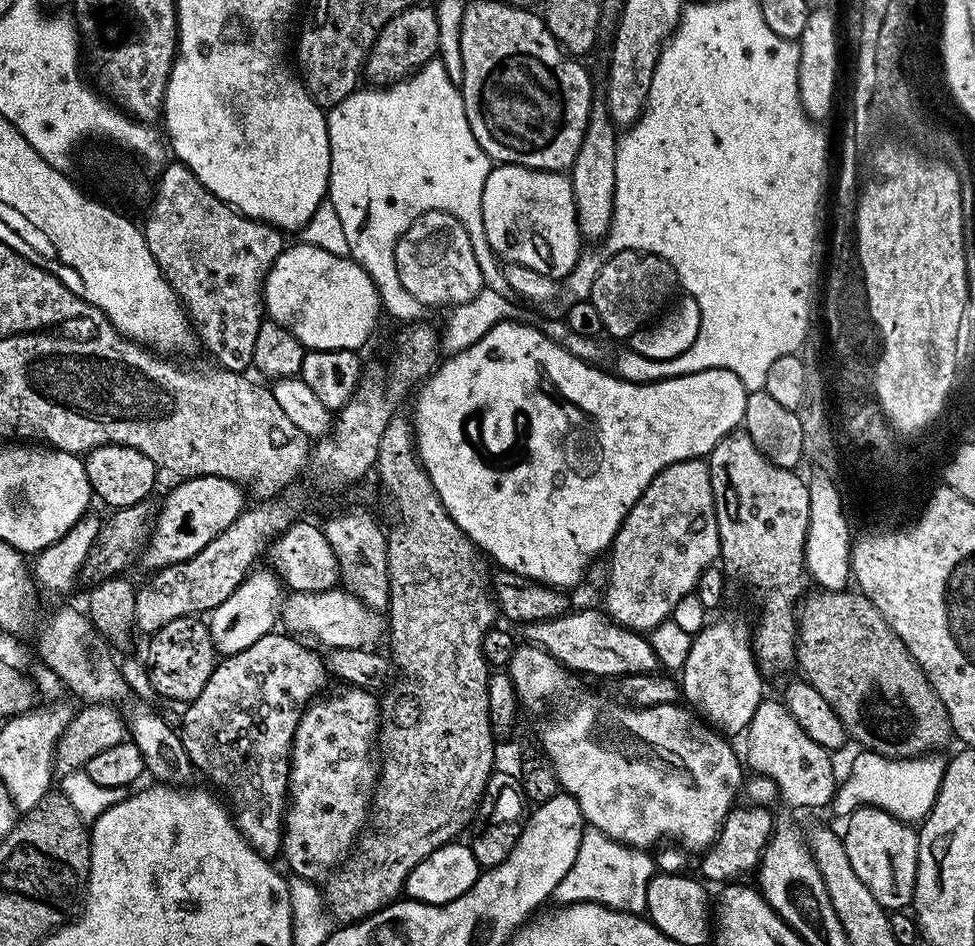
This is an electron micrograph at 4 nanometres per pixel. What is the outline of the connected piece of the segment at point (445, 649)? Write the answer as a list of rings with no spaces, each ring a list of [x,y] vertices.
[[[394,418],[386,426],[386,432],[382,434],[382,442],[378,450],[376,459],[375,475],[380,475],[380,484],[384,487],[384,492],[388,495],[388,508],[392,511],[392,525],[387,525],[386,535],[388,538],[388,606],[386,609],[386,628],[390,633],[392,631],[392,652],[390,651],[390,660],[404,677],[393,683],[391,687],[383,693],[379,701],[380,706],[380,731],[378,733],[378,779],[375,781],[376,798],[374,794],[374,808],[376,806],[376,832],[372,832],[368,837],[365,835],[359,841],[358,847],[345,859],[343,865],[332,875],[328,877],[323,885],[322,893],[324,902],[327,905],[329,913],[340,922],[355,922],[366,920],[387,904],[391,904],[401,899],[404,892],[404,883],[414,866],[422,862],[434,850],[438,850],[443,844],[455,841],[456,836],[464,827],[467,829],[473,823],[474,813],[479,805],[480,797],[484,795],[484,788],[488,784],[488,779],[493,774],[496,764],[496,743],[497,737],[493,735],[491,722],[488,719],[487,706],[487,686],[488,675],[490,673],[490,664],[483,654],[483,638],[488,631],[497,623],[498,601],[490,587],[489,577],[484,576],[480,569],[481,557],[478,555],[478,549],[473,544],[470,537],[464,533],[461,528],[450,518],[442,498],[434,490],[426,470],[420,465],[420,457],[416,454],[416,445],[414,443],[414,428],[411,423],[408,424],[401,418]]]

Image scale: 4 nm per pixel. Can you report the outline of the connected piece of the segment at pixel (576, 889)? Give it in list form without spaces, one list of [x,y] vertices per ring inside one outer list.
[[[585,825],[574,866],[555,887],[552,898],[563,906],[572,903],[598,903],[624,912],[641,915],[647,911],[648,888],[657,865],[651,853],[610,839],[592,825]]]

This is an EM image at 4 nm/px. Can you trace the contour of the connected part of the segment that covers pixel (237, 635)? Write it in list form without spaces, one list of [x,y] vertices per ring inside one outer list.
[[[271,567],[259,568],[249,572],[238,590],[234,590],[234,594],[226,598],[226,602],[213,608],[207,617],[206,623],[216,647],[217,657],[236,655],[248,646],[253,646],[254,642],[277,627],[282,603],[282,581]]]

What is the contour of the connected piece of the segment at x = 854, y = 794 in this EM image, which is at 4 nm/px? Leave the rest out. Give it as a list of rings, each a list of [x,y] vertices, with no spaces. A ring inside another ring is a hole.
[[[863,749],[857,751],[857,755],[853,758],[850,766],[850,772],[844,781],[839,783],[836,789],[834,799],[830,803],[833,809],[841,818],[847,818],[857,810],[857,808],[877,807],[886,810],[887,813],[904,823],[916,824],[923,821],[925,817],[932,811],[933,804],[937,800],[938,790],[944,781],[945,766],[947,761],[940,754],[925,754],[910,759],[890,759],[877,752]]]

